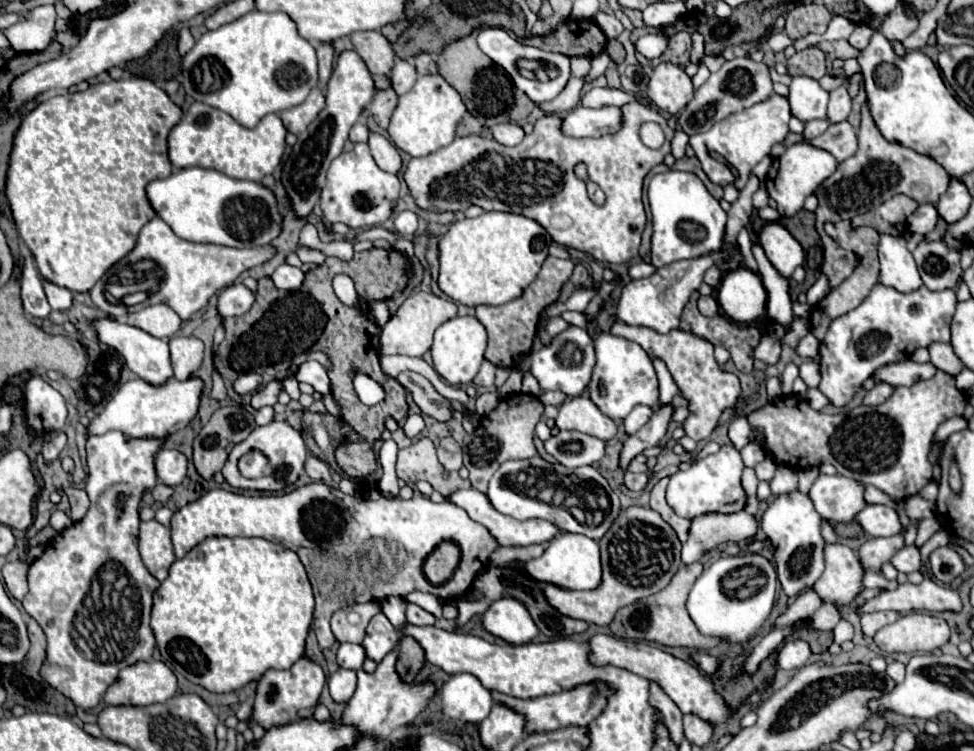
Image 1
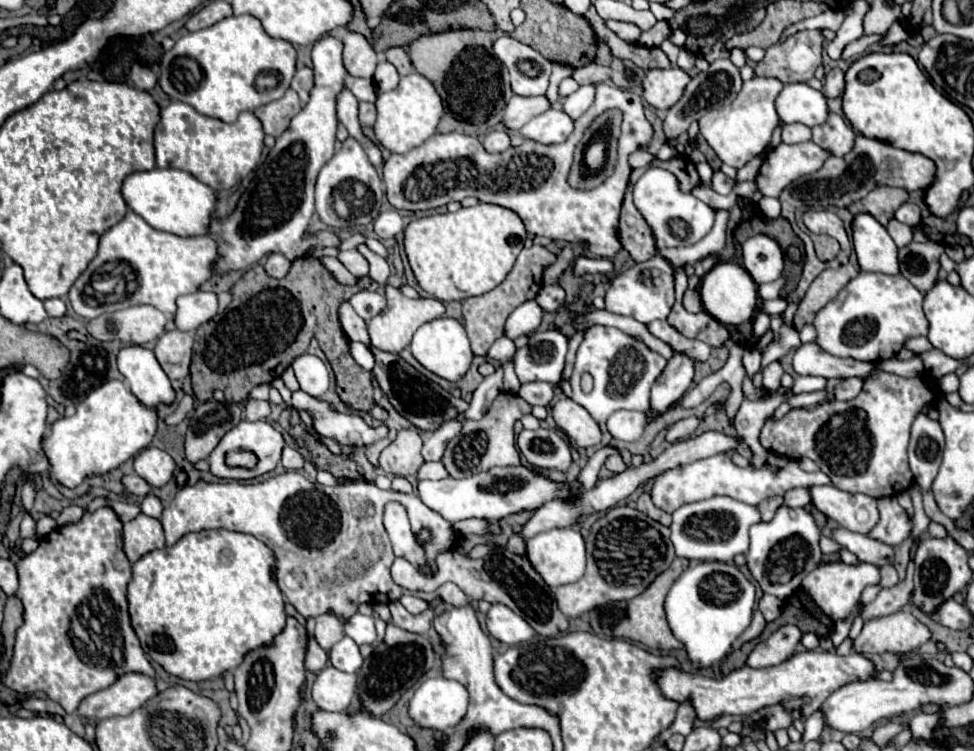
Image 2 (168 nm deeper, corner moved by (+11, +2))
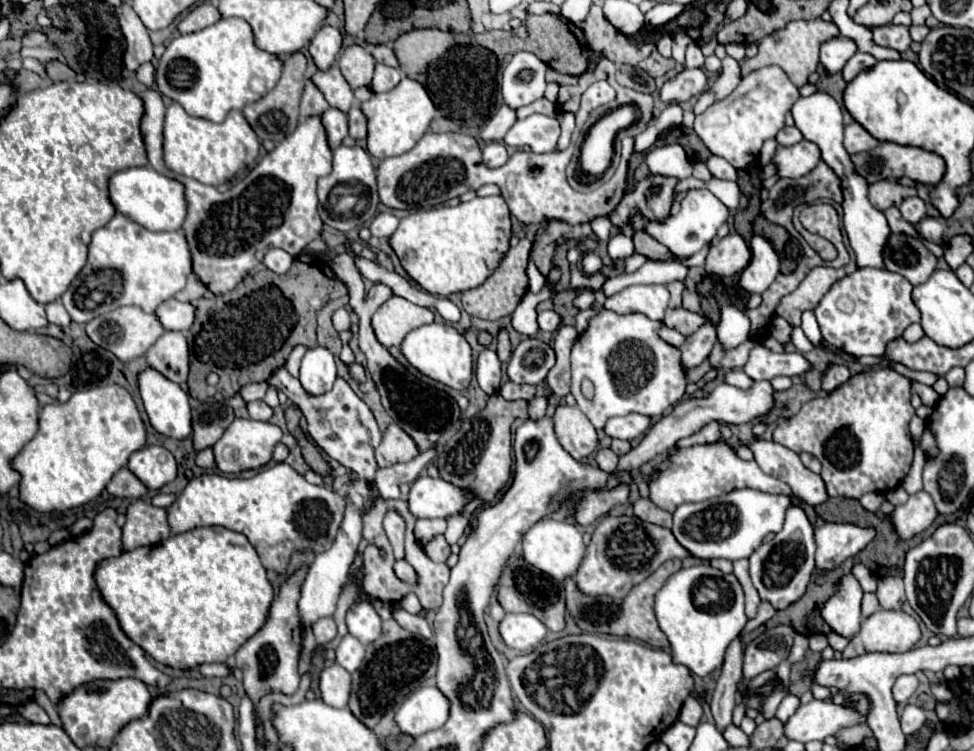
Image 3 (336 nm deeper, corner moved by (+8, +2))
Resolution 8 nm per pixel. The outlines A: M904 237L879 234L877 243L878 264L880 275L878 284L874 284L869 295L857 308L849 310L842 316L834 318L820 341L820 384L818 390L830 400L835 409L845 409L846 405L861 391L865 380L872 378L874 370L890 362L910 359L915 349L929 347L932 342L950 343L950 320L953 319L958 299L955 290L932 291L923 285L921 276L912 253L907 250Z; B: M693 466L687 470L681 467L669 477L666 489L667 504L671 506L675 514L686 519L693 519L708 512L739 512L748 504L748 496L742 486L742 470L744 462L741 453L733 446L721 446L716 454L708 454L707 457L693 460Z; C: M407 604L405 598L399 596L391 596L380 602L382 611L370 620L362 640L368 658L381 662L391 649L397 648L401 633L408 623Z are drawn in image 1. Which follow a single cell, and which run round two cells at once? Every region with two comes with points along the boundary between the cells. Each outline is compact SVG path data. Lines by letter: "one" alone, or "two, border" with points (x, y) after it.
A: two, border (878, 283), (892, 286), (898, 291), (903, 292), (913, 291), (922, 286)
B: one
C: two, border (382, 611), (394, 629), (400, 634)

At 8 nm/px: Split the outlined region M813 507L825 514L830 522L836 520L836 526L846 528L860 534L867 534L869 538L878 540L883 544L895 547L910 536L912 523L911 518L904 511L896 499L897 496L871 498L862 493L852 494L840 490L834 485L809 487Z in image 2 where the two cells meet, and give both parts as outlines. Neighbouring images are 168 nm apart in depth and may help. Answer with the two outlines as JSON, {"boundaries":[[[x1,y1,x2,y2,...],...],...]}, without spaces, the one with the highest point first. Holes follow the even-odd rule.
{"boundaries":[[[834,485,809,487,813,507,825,514,836,526,867,534,878,524,880,514,877,499,862,493,852,494]],[[897,496,877,498,880,514,878,524,868,532,869,538,895,547,910,536,911,518,896,499]]]}

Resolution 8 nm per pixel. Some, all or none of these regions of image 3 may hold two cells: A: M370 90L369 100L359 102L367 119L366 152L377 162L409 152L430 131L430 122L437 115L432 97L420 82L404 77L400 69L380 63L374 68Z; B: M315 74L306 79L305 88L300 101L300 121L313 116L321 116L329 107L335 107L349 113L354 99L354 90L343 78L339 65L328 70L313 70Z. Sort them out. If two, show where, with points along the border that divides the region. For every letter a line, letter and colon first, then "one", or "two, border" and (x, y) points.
A: two, border (403, 76), (387, 91), (372, 92)
B: two, border (308, 77), (321, 92), (330, 106)

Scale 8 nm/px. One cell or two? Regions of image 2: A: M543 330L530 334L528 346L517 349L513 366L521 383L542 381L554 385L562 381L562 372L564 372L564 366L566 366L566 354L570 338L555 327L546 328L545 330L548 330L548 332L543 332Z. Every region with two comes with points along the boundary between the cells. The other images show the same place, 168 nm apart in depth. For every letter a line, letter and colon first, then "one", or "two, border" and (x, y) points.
A: one

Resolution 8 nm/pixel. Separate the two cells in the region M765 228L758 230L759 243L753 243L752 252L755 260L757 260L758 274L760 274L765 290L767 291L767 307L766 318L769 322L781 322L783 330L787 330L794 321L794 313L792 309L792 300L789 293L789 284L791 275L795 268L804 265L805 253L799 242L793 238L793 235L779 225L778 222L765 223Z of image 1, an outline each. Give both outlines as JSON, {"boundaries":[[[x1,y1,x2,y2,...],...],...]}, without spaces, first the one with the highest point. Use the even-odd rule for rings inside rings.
{"boundaries":[[[768,222,763,224,763,226,765,227,763,230,758,230,758,244,763,248,765,256,767,256,773,268,784,278,792,279,791,275,794,273,795,268,804,265,805,253,803,248,793,238,793,235,784,226,779,225,778,222]],[[753,243,752,252,757,260,758,274,760,274,765,290,767,291,766,318,769,322,781,322,783,330,787,330,794,321,792,300,789,293,790,279,786,279,769,263,763,248,757,243]]]}

